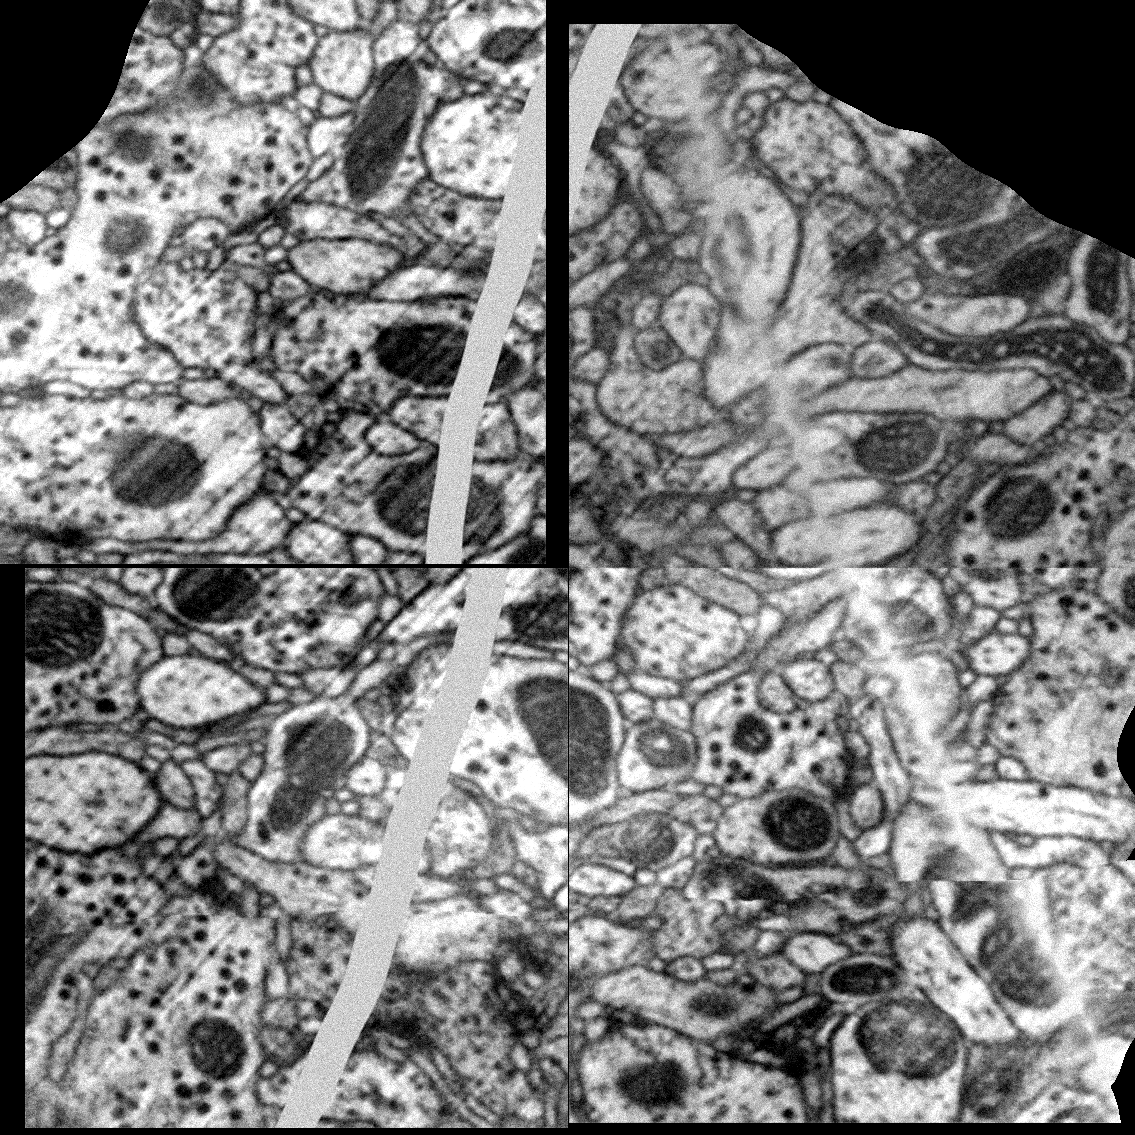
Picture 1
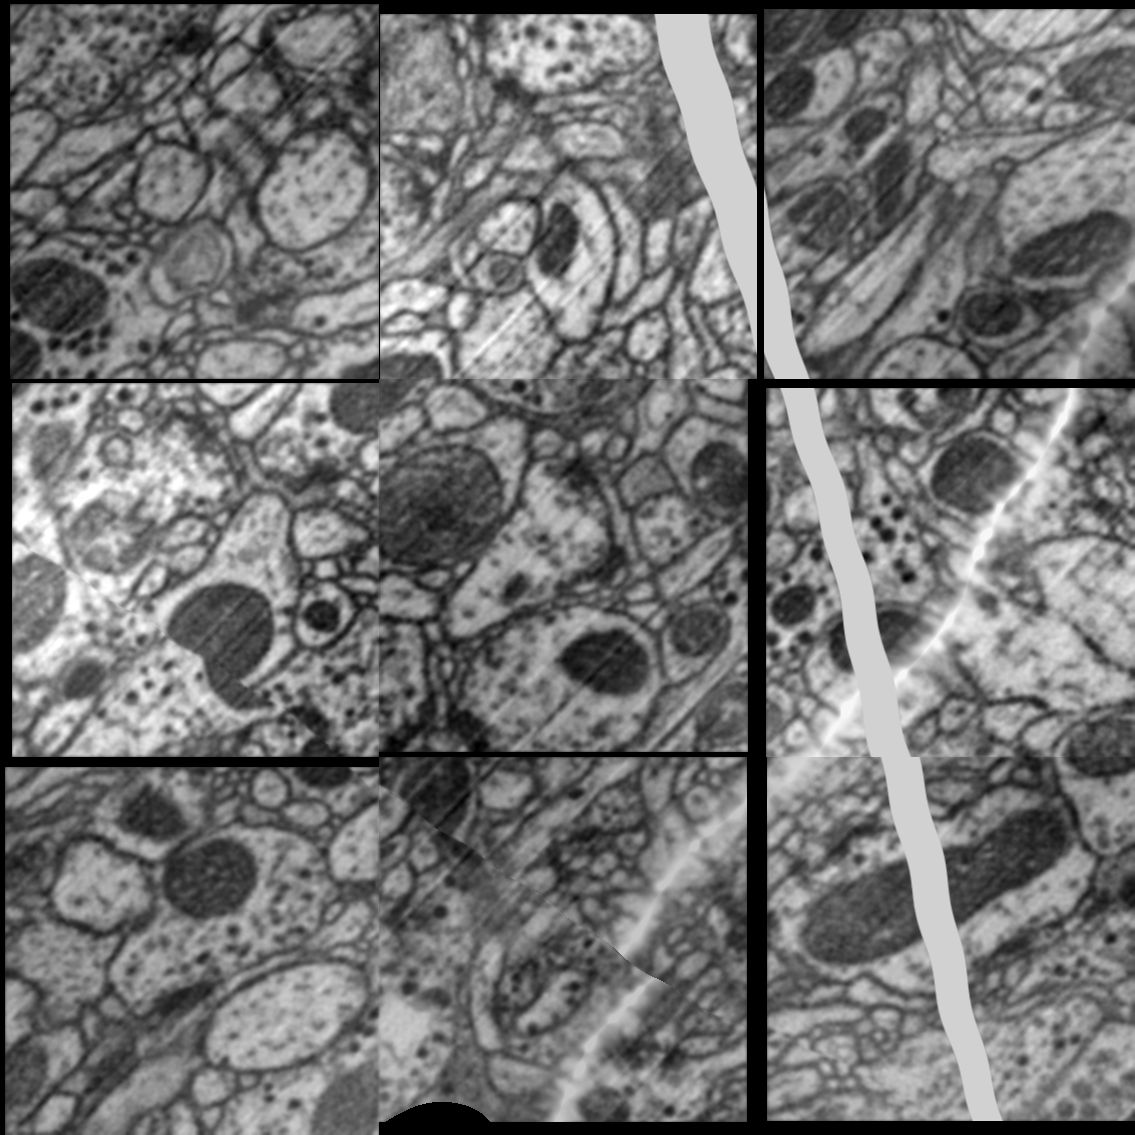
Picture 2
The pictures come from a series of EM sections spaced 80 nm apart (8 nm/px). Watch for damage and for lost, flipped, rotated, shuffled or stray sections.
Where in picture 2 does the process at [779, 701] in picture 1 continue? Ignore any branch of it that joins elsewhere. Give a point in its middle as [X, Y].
[775, 549]

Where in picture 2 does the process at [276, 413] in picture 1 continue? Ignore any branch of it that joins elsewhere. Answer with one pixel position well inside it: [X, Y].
[319, 531]

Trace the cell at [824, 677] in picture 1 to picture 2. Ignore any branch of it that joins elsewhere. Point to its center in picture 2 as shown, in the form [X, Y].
[804, 508]

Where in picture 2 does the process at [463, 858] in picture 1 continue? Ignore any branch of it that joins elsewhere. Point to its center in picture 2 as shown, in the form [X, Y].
[561, 770]

